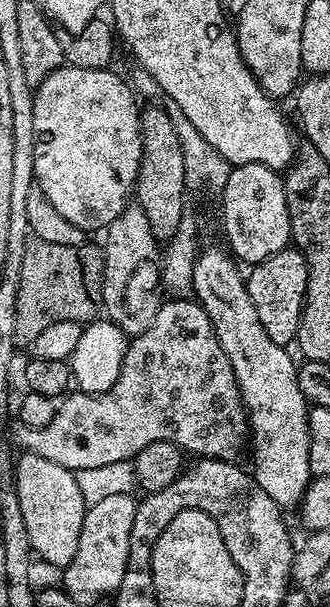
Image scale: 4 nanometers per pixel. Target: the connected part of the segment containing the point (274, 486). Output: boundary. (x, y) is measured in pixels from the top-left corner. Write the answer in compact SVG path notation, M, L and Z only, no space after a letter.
M209 246L200 251L194 264L192 293L196 301L207 312L211 324L217 333L221 347L229 357L231 368L235 372L237 387L249 416L249 433L251 435L251 450L253 446L253 466L251 473L259 488L271 496L278 506L296 507L308 488L311 475L309 473L309 412L310 403L305 401L299 388L297 375L298 363L288 353L286 347L275 344L271 336L267 336L263 324L259 324L259 315L255 313L255 304L251 304L251 296L247 285L246 275L241 274L242 267L235 261L228 249L220 250L217 246Z

